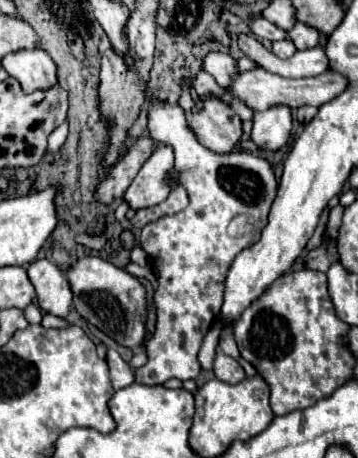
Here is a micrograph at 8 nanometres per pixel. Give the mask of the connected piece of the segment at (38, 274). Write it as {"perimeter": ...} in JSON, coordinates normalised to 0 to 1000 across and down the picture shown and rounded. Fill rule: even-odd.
{"perimeter":[[[115,566],[75,583],[75,600],[98,627],[109,670],[126,683],[182,697],[198,675],[198,648],[204,648],[182,596],[154,574]]]}

